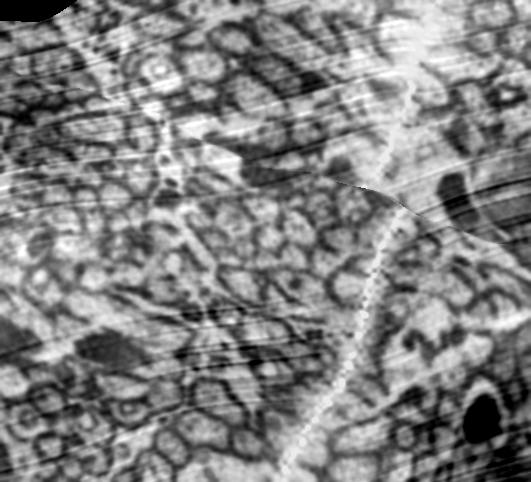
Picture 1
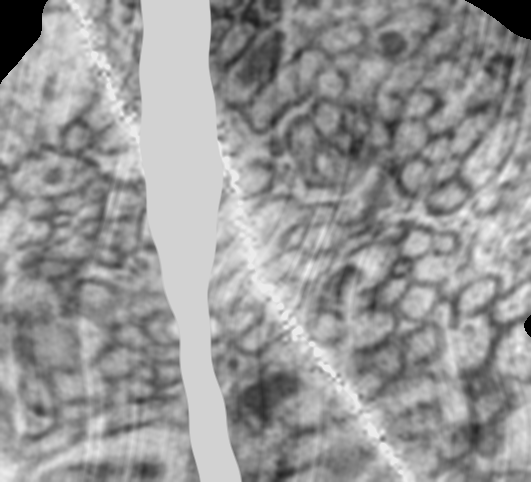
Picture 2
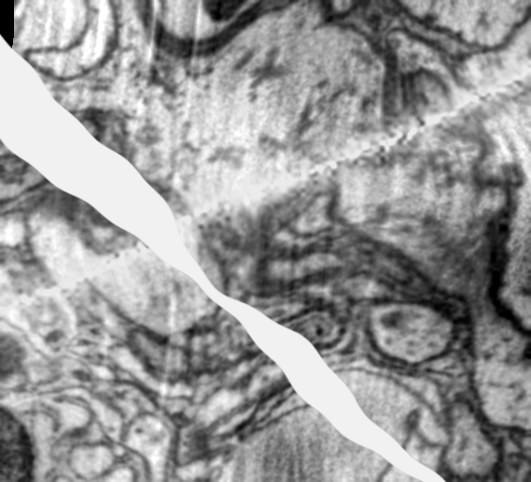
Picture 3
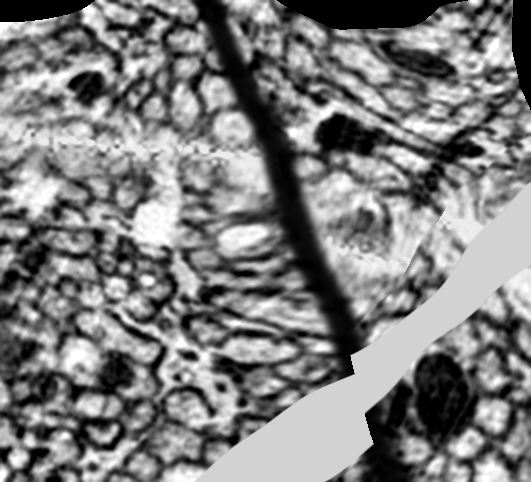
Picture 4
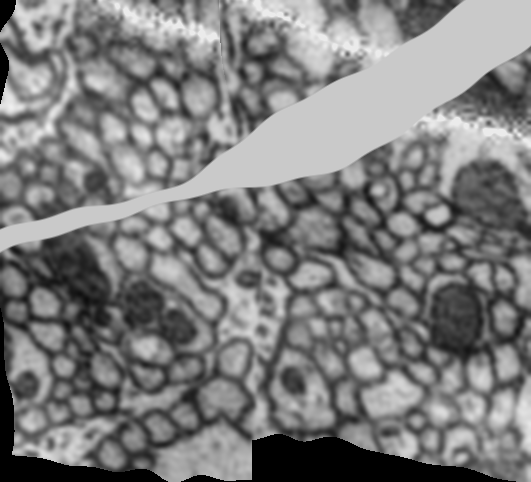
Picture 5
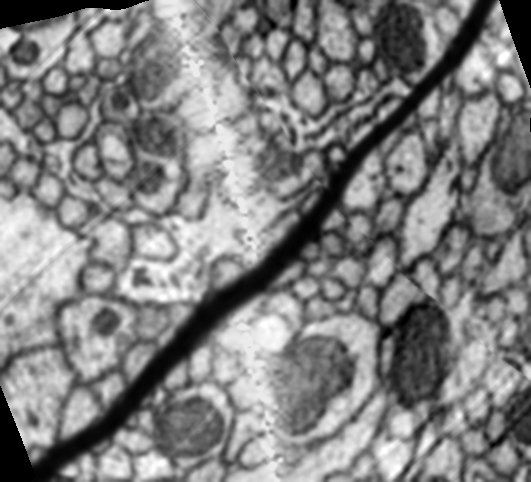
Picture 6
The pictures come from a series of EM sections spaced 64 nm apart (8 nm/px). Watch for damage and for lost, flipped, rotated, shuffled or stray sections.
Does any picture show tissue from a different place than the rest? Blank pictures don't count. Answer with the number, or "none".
3

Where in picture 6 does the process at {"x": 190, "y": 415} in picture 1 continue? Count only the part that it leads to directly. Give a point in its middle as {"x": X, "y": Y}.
{"x": 110, "y": 236}

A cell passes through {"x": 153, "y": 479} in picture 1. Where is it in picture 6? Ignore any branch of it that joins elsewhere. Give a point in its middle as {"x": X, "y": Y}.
{"x": 49, "y": 191}

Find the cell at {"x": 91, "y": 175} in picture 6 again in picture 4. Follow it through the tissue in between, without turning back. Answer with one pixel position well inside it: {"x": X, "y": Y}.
{"x": 108, "y": 435}

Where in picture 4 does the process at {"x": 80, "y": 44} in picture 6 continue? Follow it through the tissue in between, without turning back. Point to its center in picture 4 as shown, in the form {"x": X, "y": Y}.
{"x": 0, "y": 433}

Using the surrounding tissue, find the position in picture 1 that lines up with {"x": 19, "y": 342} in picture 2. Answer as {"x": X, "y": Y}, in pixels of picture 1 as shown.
{"x": 449, "y": 346}

